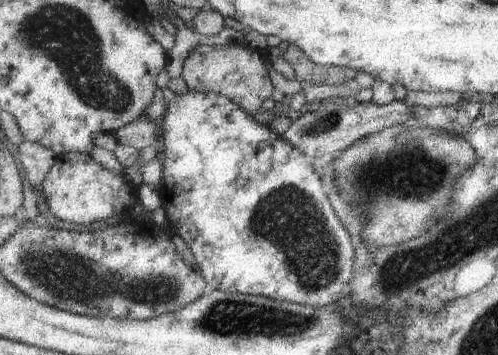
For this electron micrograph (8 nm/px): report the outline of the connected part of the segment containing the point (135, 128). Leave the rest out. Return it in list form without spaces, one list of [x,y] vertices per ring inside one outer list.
[[[144,115],[139,120],[120,128],[113,136],[119,145],[133,146],[137,150],[143,150],[147,146],[154,146],[159,138],[159,132],[157,132],[157,123]]]

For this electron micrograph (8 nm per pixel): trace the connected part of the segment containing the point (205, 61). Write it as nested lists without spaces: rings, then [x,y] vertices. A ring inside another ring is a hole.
[[[244,42],[221,46],[197,46],[184,60],[181,76],[187,81],[191,92],[223,94],[251,115],[257,114],[263,108],[263,102],[271,98],[275,90],[261,52],[248,47]]]

